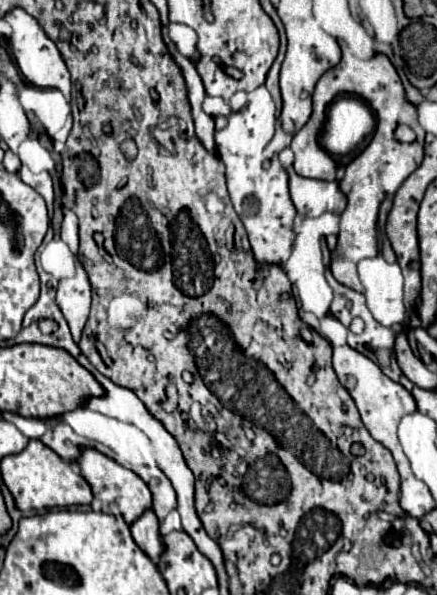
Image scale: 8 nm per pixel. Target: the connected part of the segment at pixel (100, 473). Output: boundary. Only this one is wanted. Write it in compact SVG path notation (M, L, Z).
M81 447L81 457L79 457L77 463L79 463L81 475L91 485L91 491L93 491L91 508L93 511L115 516L121 515L131 525L143 511L147 511L151 507L151 491L143 483L143 479L137 473L133 473L133 471L125 469L123 465L119 465L117 461L109 459L107 455L99 453L97 449Z

